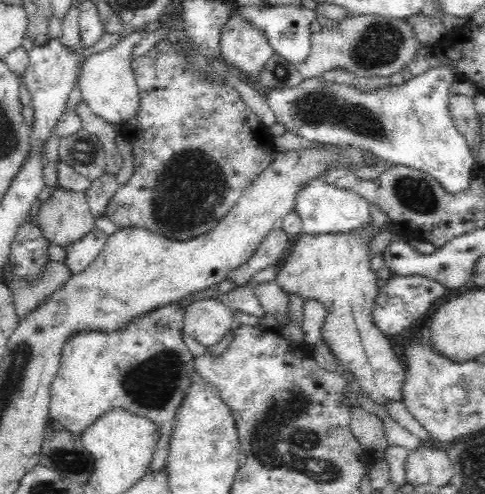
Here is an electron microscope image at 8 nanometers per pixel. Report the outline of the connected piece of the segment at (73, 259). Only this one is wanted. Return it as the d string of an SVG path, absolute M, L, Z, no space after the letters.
M96 227L91 229L87 235L79 237L77 241L71 241L65 245L64 265L69 269L71 275L77 275L87 269L101 253L107 241L107 234Z

